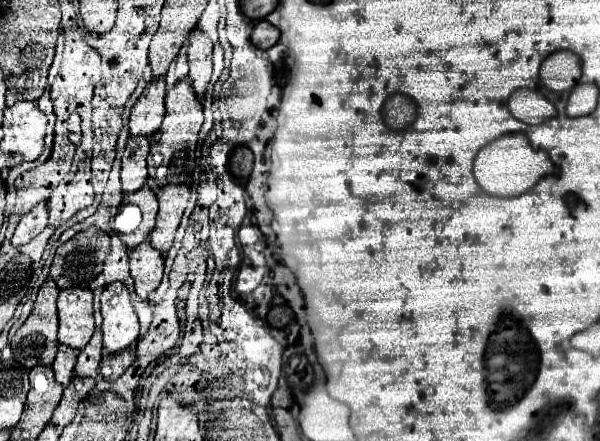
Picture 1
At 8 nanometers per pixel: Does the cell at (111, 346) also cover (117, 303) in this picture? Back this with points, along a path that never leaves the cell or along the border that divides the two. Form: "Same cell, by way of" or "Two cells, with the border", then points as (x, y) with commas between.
Same cell, by way of (107, 325)

